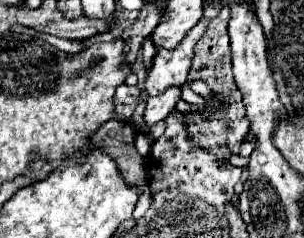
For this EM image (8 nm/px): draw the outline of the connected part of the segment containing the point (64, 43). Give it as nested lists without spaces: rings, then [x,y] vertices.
[[[42,34],[42,38],[65,53],[75,54],[85,49],[77,40],[61,39],[51,34]]]

